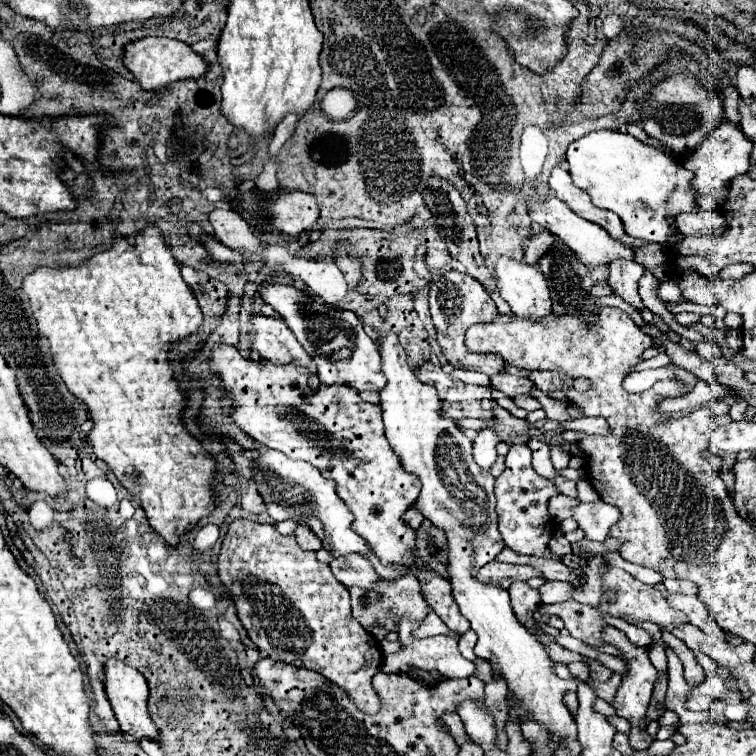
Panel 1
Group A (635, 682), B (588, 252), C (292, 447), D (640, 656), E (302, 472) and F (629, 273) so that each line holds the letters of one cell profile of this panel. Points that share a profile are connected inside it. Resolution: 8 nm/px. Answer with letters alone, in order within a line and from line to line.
A D
B
C
E
F

